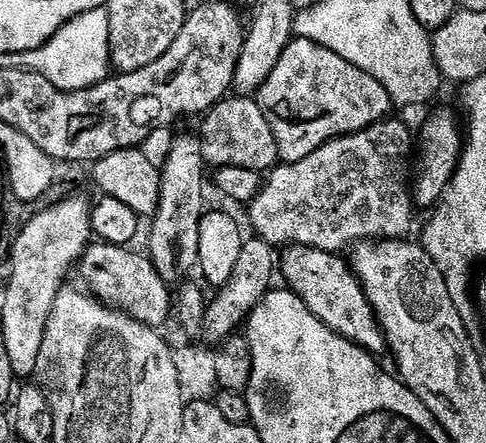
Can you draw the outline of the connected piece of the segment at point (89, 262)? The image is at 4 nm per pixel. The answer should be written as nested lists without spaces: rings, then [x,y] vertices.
[[[92,244],[78,262],[78,270],[84,277],[83,285],[95,297],[113,310],[120,310],[134,320],[153,328],[163,327],[163,322],[173,317],[174,294],[169,283],[158,276],[151,258],[147,254],[134,255],[126,246]]]

